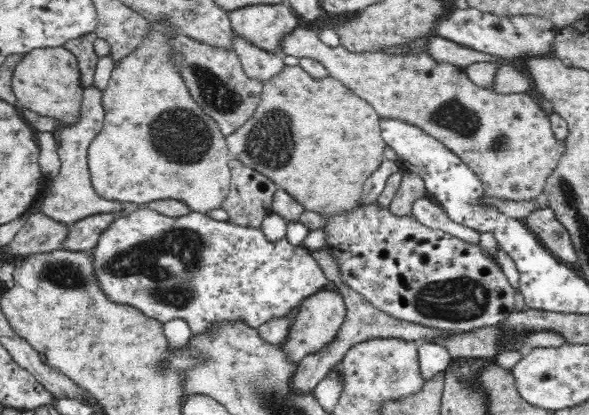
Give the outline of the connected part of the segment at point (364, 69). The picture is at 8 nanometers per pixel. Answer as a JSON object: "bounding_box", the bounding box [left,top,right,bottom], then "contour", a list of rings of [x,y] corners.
{"bounding_box":[276,27,566,201],"contour":[[[295,27],[291,30],[285,31],[283,34],[279,35],[276,40],[276,52],[280,55],[296,56],[301,58],[304,56],[315,57],[318,61],[321,61],[327,67],[329,74],[333,77],[338,78],[347,87],[350,87],[355,93],[357,93],[361,98],[366,99],[373,105],[378,115],[383,115],[383,117],[397,117],[402,118],[404,121],[415,123],[415,125],[423,127],[427,133],[431,136],[438,138],[446,147],[447,150],[453,153],[475,176],[481,181],[484,192],[492,197],[504,200],[504,201],[534,201],[542,200],[544,194],[544,184],[547,175],[557,166],[559,159],[565,154],[566,146],[560,141],[553,132],[552,124],[549,115],[538,105],[533,94],[527,95],[523,93],[513,93],[513,94],[499,94],[493,91],[489,91],[479,86],[476,86],[472,80],[469,78],[467,71],[464,68],[455,65],[455,63],[450,63],[449,61],[443,61],[435,57],[431,53],[431,37],[418,38],[416,41],[410,42],[406,47],[401,50],[395,50],[394,53],[386,52],[371,52],[363,54],[349,54],[347,51],[343,50],[340,45],[337,48],[331,48],[319,39],[317,31],[311,29]]]}

